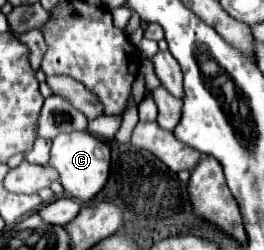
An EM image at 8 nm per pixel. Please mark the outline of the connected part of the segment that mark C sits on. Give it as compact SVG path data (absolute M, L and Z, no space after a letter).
M87 131L59 133L53 139L49 163L53 169L57 169L59 181L63 185L65 193L69 193L69 197L73 197L73 199L89 201L93 195L99 193L99 189L105 185L107 175L109 175L109 161L111 161L109 147Z

